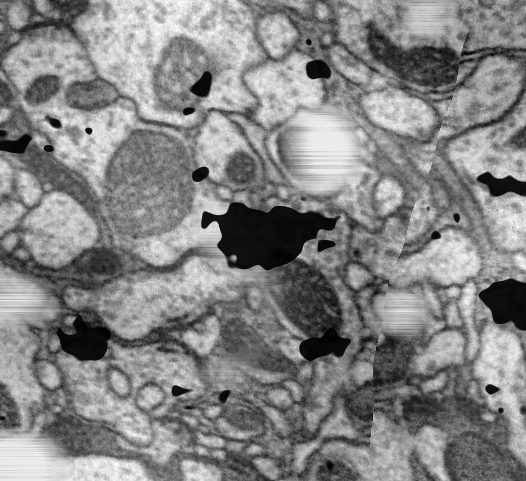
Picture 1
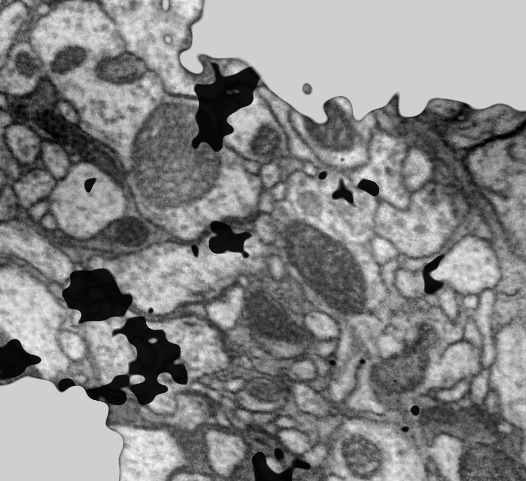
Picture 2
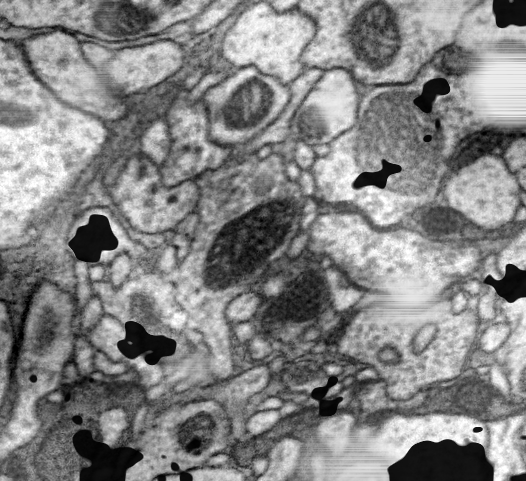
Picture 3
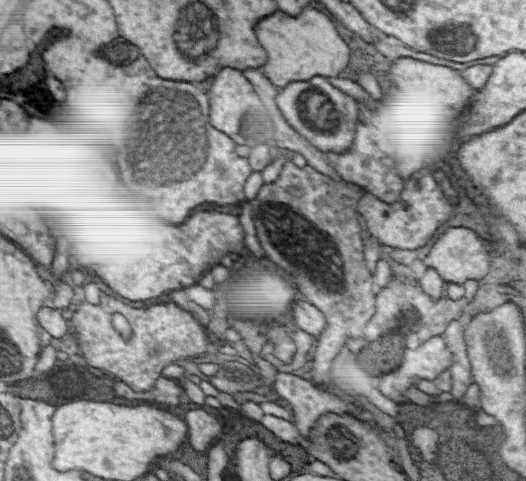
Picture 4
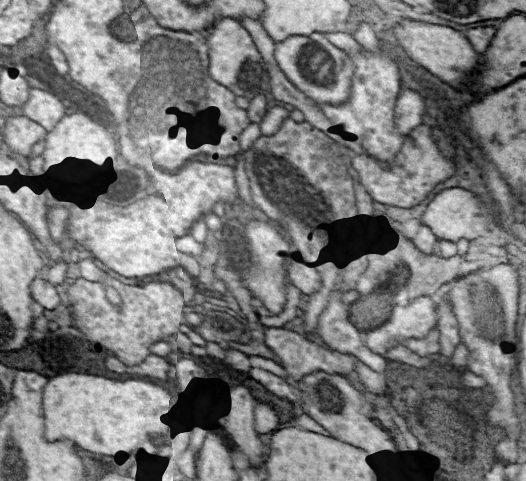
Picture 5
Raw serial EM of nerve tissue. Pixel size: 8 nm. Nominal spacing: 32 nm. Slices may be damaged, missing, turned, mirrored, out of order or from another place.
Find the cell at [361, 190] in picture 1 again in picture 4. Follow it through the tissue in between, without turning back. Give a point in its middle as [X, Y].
[371, 163]

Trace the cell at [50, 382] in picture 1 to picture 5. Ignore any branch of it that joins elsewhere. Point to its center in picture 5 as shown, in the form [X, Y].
[44, 291]

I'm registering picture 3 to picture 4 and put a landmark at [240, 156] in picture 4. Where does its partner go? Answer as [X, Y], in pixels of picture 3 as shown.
[322, 153]

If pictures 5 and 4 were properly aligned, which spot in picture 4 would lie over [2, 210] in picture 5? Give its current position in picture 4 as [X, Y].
[5, 237]

